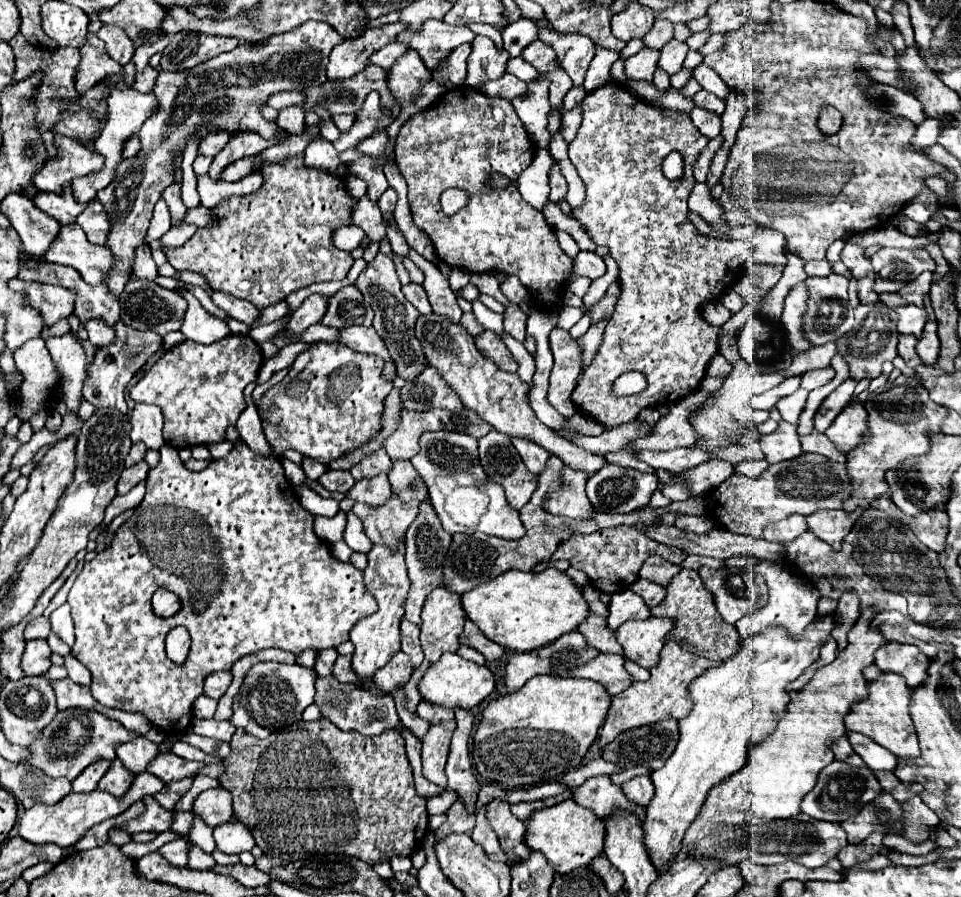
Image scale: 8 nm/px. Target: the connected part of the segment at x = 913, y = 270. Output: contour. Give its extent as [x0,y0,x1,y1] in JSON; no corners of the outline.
[870,247,936,293]

